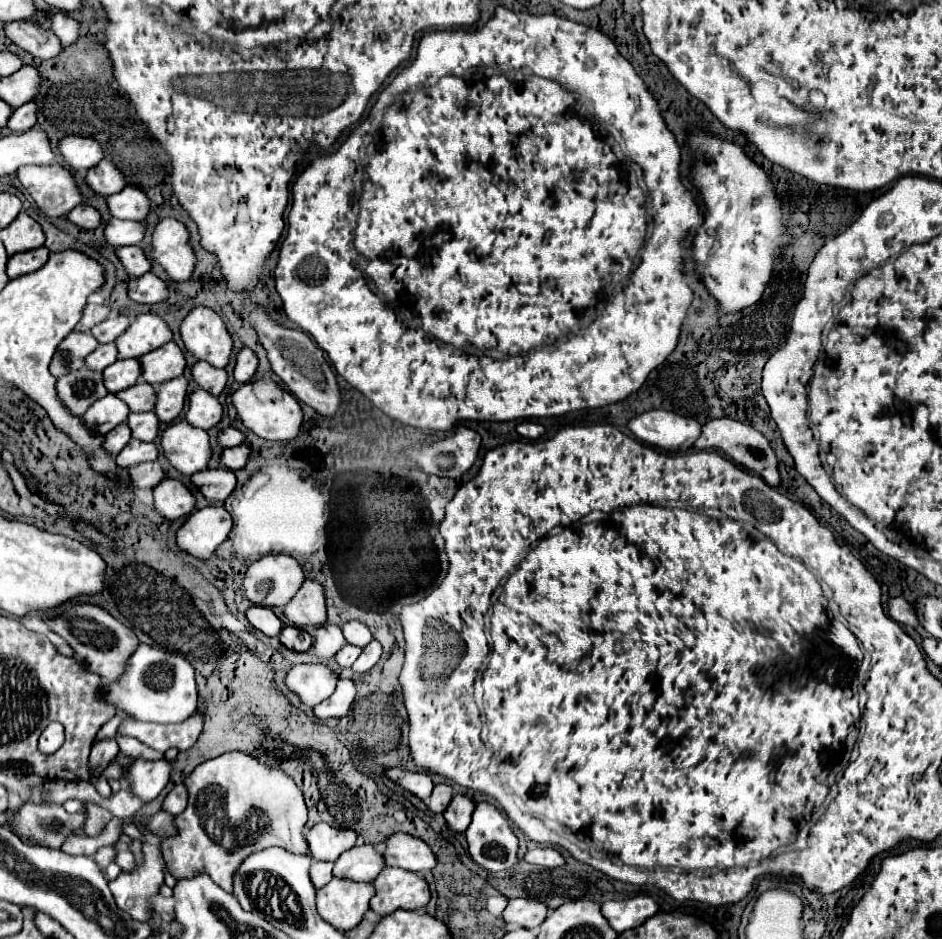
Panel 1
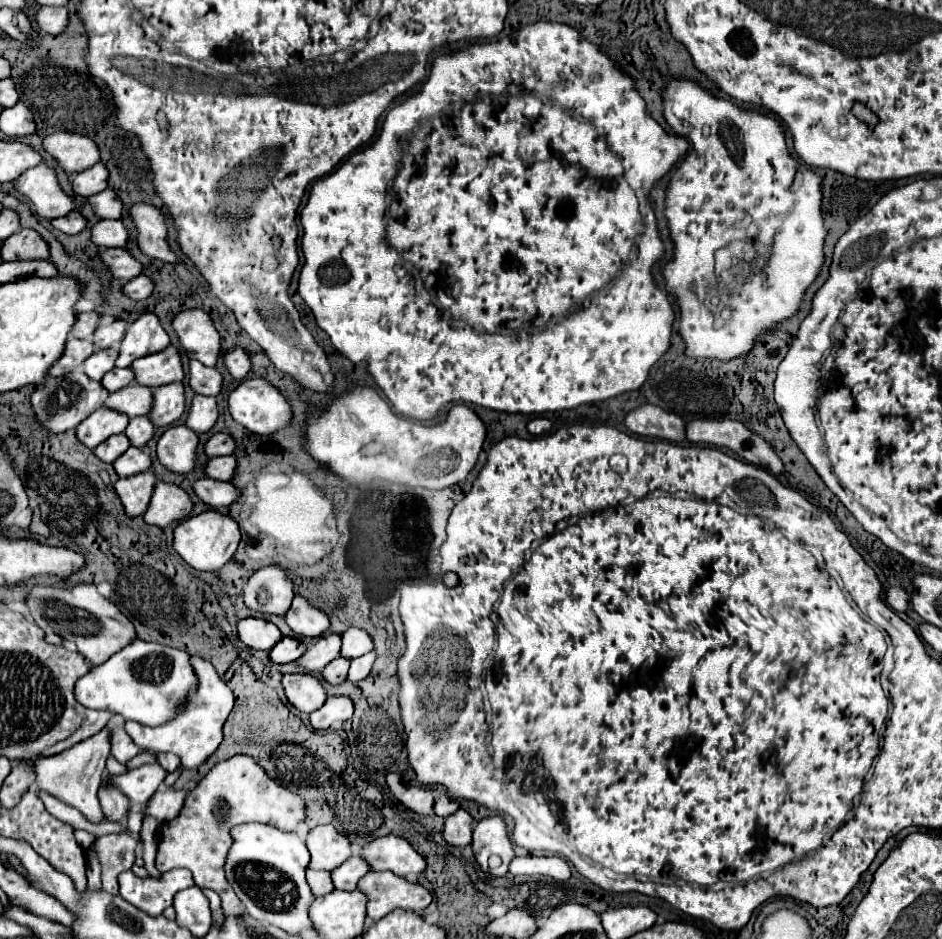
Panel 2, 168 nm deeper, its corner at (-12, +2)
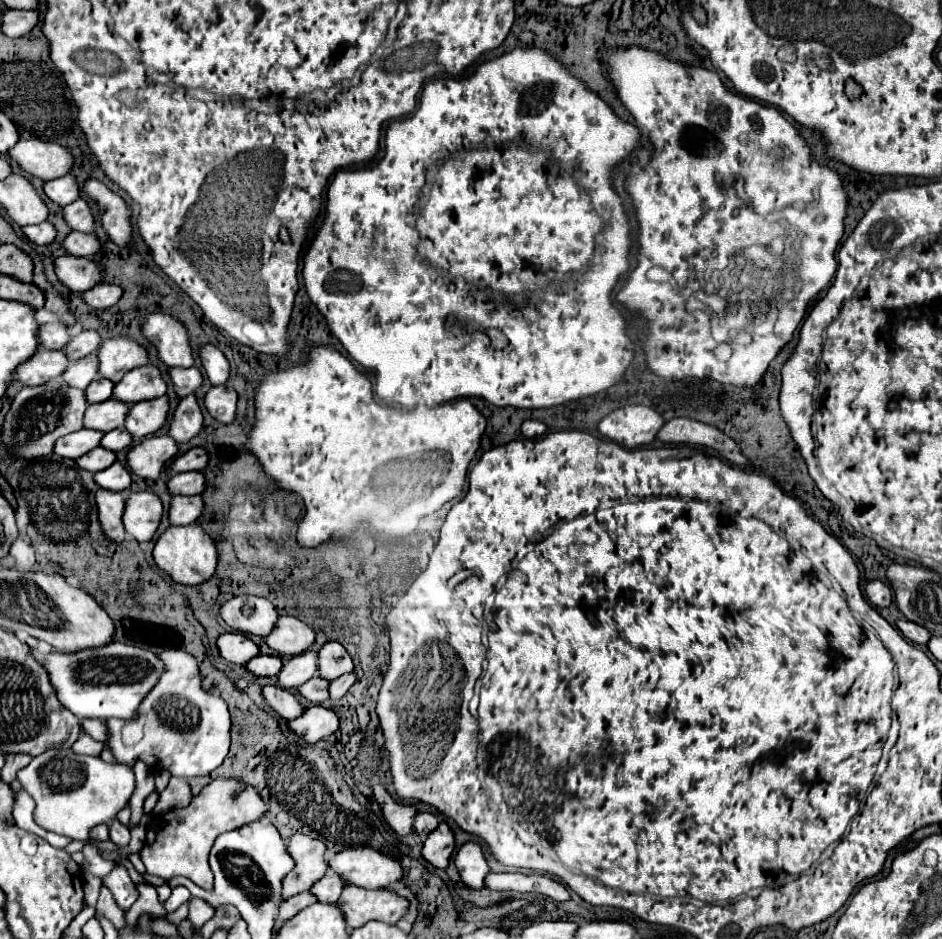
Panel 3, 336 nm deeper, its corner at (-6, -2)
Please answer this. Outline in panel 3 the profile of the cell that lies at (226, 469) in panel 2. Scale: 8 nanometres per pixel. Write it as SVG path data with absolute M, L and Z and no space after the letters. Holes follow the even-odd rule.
M199 471L173 475L167 481L167 491L173 497L175 495L199 495L203 489L205 489L205 479L201 479L201 473Z

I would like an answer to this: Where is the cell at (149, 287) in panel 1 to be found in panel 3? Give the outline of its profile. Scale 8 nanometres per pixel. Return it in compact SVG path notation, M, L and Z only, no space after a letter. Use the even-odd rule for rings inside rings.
M97 283L95 287L79 293L79 297L95 309L107 309L111 305L115 305L121 299L121 287L117 285L107 285L107 283Z

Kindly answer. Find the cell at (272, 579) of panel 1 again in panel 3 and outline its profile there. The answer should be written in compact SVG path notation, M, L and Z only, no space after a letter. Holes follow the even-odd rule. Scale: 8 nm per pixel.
M233 597L221 605L221 619L245 635L265 637L275 627L279 615L271 601L263 597Z

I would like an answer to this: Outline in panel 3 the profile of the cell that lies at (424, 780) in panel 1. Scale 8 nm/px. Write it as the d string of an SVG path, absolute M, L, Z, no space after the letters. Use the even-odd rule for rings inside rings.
M373 785L373 797L383 809L383 819L387 825L397 833L397 835L407 835L413 829L413 817L415 817L415 807L413 805L403 805L389 797L383 785Z

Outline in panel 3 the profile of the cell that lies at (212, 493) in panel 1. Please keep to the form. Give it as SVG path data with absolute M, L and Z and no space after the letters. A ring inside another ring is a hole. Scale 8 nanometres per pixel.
M173 497L171 499L171 507L169 507L169 525L173 527L183 527L183 525L191 525L197 521L197 517L203 511L203 503L201 497Z

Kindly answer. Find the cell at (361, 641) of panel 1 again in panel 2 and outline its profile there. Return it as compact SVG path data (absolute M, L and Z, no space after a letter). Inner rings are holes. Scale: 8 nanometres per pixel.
M351 627L343 633L343 647L341 647L341 657L347 659L357 659L365 653L373 651L373 639L367 635L367 631Z

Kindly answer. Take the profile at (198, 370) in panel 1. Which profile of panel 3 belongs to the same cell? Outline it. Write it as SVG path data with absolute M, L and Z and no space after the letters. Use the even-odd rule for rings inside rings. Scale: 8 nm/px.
M195 367L169 369L169 377L171 377L171 383L173 383L173 389L175 389L177 397L185 397L185 395L193 393L203 383L203 377L201 377L199 369L195 369Z

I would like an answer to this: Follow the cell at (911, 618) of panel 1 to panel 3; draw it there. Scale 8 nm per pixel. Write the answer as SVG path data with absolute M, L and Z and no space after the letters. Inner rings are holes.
M867 581L865 595L867 595L869 603L875 605L875 607L889 607L891 601L893 601L889 585L885 585L881 581Z

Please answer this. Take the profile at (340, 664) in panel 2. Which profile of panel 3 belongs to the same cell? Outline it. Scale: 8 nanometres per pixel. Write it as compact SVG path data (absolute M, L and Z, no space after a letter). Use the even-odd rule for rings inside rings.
M313 677L313 679L309 679L309 681L305 681L301 687L297 687L297 691L299 691L299 695L303 695L309 703L323 703L323 701L327 701L329 699L329 681L325 681L325 679L317 679L317 677Z

